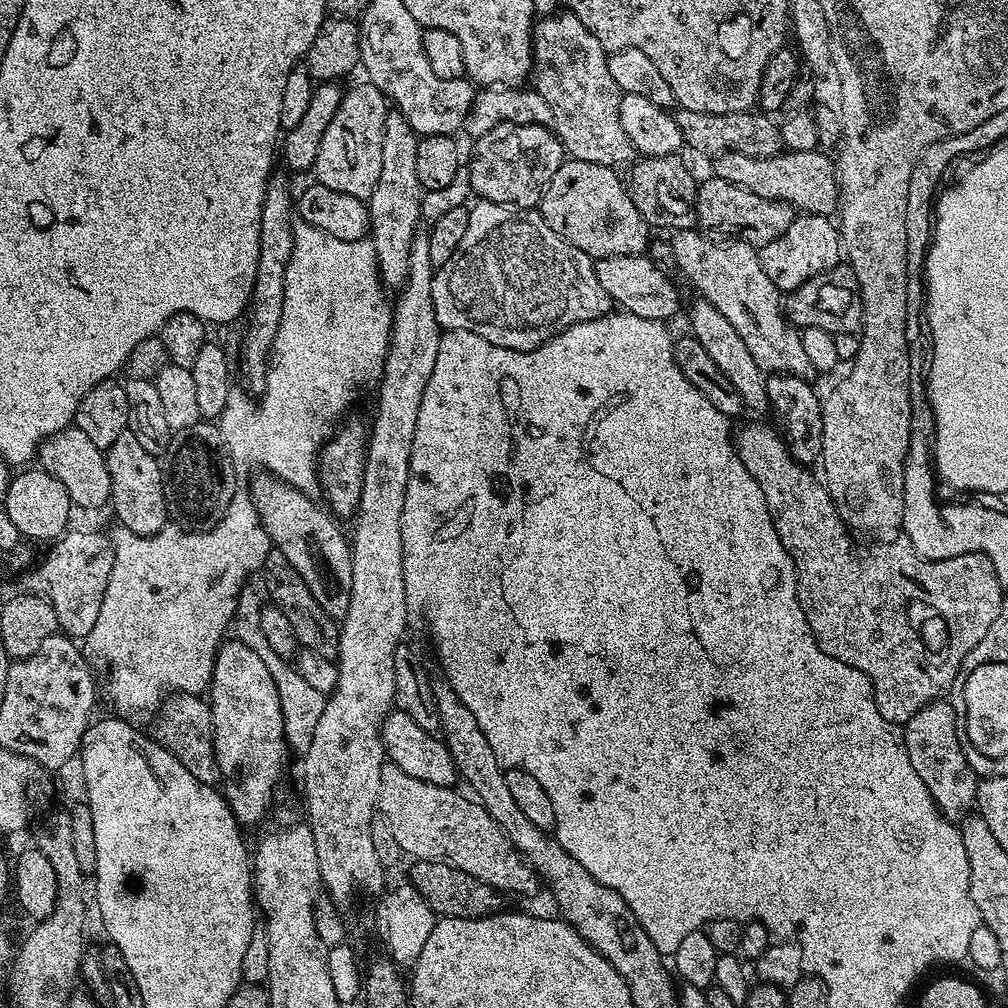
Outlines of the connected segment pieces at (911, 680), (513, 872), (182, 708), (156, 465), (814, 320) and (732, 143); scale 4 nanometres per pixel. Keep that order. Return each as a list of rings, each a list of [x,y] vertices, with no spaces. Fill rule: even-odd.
[[[748,424],[735,433],[734,443],[742,466],[750,470],[750,478],[758,482],[766,498],[772,525],[782,546],[796,563],[796,597],[812,637],[830,658],[838,658],[838,662],[862,670],[872,682],[872,693],[882,718],[903,726],[922,706],[941,699],[951,689],[966,654],[970,654],[970,650],[986,638],[986,630],[994,626],[998,610],[1006,603],[1006,590],[998,582],[994,562],[981,552],[928,560],[916,553],[903,534],[897,535],[893,544],[872,544],[859,556],[852,549],[850,529],[828,496],[827,487],[817,477],[816,481],[807,467],[797,464],[788,452],[783,435],[772,428]]]
[[[386,762],[382,766],[378,812],[390,822],[401,853],[412,856],[413,861],[442,862],[466,870],[470,878],[486,882],[501,894],[530,891],[538,880],[524,857],[480,803],[463,791],[456,791],[455,787],[443,788],[410,778],[410,774],[394,763]]]
[[[173,695],[165,699],[155,713],[156,732],[154,739],[161,744],[166,751],[174,754],[194,778],[203,784],[213,786],[220,784],[220,771],[216,761],[214,750],[214,738],[212,737],[212,706],[207,699],[200,696]]]
[[[131,432],[118,434],[114,446],[106,450],[112,498],[110,508],[116,511],[119,527],[139,536],[153,536],[163,530],[170,520],[166,495],[166,472],[161,461],[145,450]]]
[[[837,266],[810,278],[805,284],[798,286],[796,291],[787,293],[783,306],[788,323],[801,330],[817,328],[833,334],[859,333],[860,327],[864,324],[860,283],[850,266]]]
[[[680,108],[675,111],[674,115],[679,129],[682,130],[685,145],[700,154],[708,155],[708,158],[724,152],[740,152],[752,157],[768,157],[779,155],[783,149],[779,125],[773,122],[775,120],[773,117],[758,110],[735,112],[734,114],[703,114],[702,111]]]

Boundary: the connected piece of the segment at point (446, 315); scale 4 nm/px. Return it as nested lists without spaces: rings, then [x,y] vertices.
[[[477,199],[475,203],[468,208],[466,235],[458,242],[454,258],[435,269],[432,277],[434,314],[441,329],[466,330],[494,346],[530,352],[570,326],[613,311],[612,298],[598,282],[592,257],[554,234],[539,211],[520,210],[514,214],[513,209],[489,200]]]

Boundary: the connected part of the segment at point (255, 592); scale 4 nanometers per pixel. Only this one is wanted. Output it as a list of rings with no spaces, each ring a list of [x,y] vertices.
[[[262,572],[252,573],[244,580],[243,588],[236,600],[236,612],[233,616],[232,630],[235,639],[250,647],[254,654],[265,663],[270,678],[274,679],[275,689],[278,690],[279,702],[283,708],[284,737],[289,747],[299,755],[304,755],[310,748],[311,739],[314,738],[315,727],[322,718],[325,708],[325,693],[320,692],[302,678],[297,669],[285,658],[275,653],[262,631],[261,610],[264,602],[269,601],[269,586]]]

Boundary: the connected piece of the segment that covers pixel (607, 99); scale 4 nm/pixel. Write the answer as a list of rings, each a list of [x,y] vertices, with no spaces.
[[[560,10],[535,21],[530,76],[536,79],[534,90],[550,102],[554,131],[571,159],[609,166],[627,165],[633,159],[632,143],[618,118],[622,93],[610,78],[608,52],[573,12]]]

